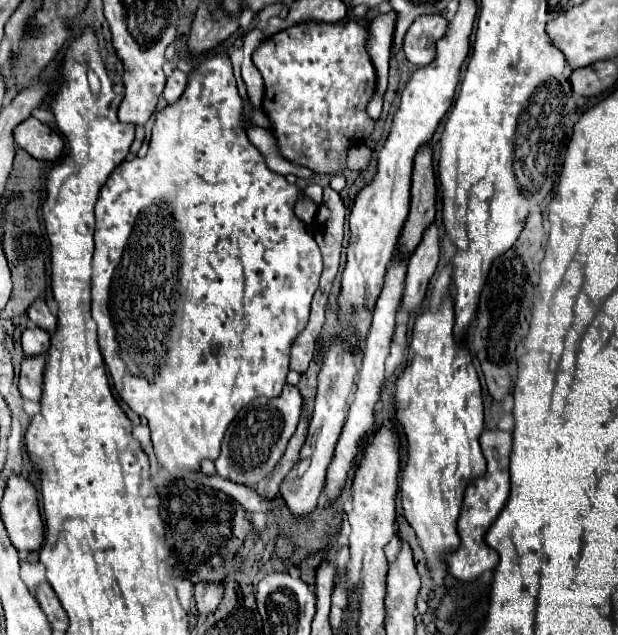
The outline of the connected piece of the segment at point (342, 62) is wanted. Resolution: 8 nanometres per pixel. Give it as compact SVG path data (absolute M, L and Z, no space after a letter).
M346 17L338 23L324 21L302 21L294 27L278 31L266 37L256 51L252 61L264 79L262 111L270 119L270 131L276 139L276 151L282 159L308 167L318 175L338 175L346 169L348 149L366 141L374 131L374 119L368 117L366 107L376 91L376 69L366 49L368 31L354 19Z

